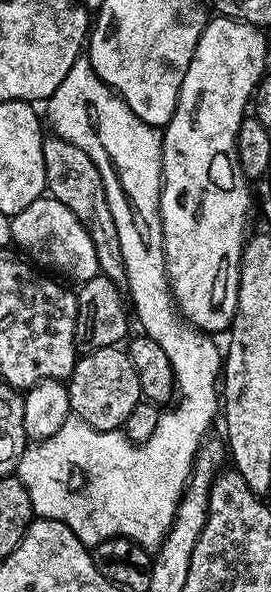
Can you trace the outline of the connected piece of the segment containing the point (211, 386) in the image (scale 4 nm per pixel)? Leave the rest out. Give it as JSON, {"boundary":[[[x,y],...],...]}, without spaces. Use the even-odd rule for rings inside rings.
{"boundary":[[[79,56],[76,64],[72,64],[72,68],[68,68],[68,76],[64,76],[64,81],[60,83],[60,88],[56,88],[56,92],[52,92],[52,96],[45,103],[46,110],[50,113],[50,126],[55,135],[64,140],[68,140],[68,144],[76,144],[76,148],[86,152],[92,164],[96,166],[100,174],[100,180],[104,186],[104,196],[108,202],[108,208],[112,210],[112,220],[116,220],[116,232],[120,232],[120,248],[124,252],[124,260],[126,261],[126,281],[125,285],[130,286],[130,298],[132,303],[132,314],[138,317],[138,322],[142,325],[141,333],[145,337],[156,340],[156,344],[160,344],[160,348],[164,348],[164,352],[168,352],[168,360],[172,360],[172,372],[176,383],[177,401],[173,403],[174,410],[159,413],[158,423],[156,424],[156,432],[152,432],[152,436],[148,436],[148,440],[137,443],[127,438],[122,430],[97,430],[89,426],[84,420],[76,417],[68,417],[64,420],[64,424],[60,424],[60,428],[55,434],[48,438],[35,441],[33,444],[27,445],[21,451],[20,457],[16,462],[16,477],[22,481],[24,488],[30,497],[30,503],[34,509],[35,515],[39,518],[51,518],[57,522],[62,522],[72,531],[78,539],[85,544],[87,548],[93,548],[100,545],[104,540],[109,538],[127,538],[136,544],[140,544],[144,549],[151,552],[157,551],[162,545],[162,541],[166,538],[167,532],[170,530],[170,525],[174,522],[174,513],[182,499],[182,493],[186,490],[186,484],[190,481],[190,472],[194,468],[194,456],[198,453],[198,449],[203,442],[207,441],[208,435],[211,433],[210,425],[213,424],[214,418],[220,414],[220,375],[222,372],[222,363],[224,361],[223,351],[220,346],[213,342],[211,335],[205,330],[199,330],[192,323],[187,322],[182,317],[174,300],[174,294],[170,291],[170,278],[166,274],[166,253],[164,252],[164,244],[162,243],[162,216],[160,207],[162,204],[162,134],[155,127],[150,126],[144,120],[140,120],[140,116],[136,116],[132,112],[132,108],[128,108],[124,104],[118,106],[86,106],[90,102],[90,98],[94,102],[115,102],[119,101],[119,96],[116,91],[111,90],[108,84],[104,84],[104,80],[100,80],[100,76],[96,76],[96,72],[92,68],[89,57]]]}

